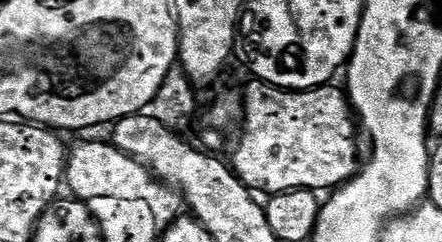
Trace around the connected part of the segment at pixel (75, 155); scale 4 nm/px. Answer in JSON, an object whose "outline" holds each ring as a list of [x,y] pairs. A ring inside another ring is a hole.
{"outline":[[[85,140],[72,145],[67,156],[64,183],[72,195],[82,202],[93,198],[142,199],[151,206],[158,218],[173,218],[178,215],[179,196],[169,185],[161,183],[142,161],[126,152],[120,152],[112,142]],[[177,212],[177,213],[176,213]]]}

